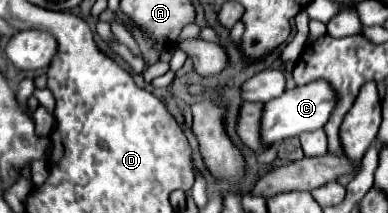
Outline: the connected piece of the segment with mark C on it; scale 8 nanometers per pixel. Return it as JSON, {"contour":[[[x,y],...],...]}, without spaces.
{"contour":[[[311,82],[301,88],[285,90],[281,98],[273,98],[263,104],[263,126],[261,126],[261,148],[279,144],[285,138],[299,136],[301,132],[311,132],[323,128],[327,118],[335,108],[335,94],[327,82]]]}

